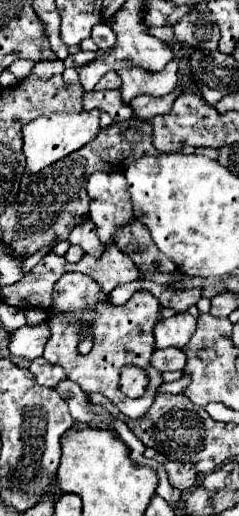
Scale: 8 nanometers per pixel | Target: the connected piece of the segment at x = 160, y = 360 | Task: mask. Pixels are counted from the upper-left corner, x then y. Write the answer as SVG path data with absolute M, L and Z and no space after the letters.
M162 348L152 352L152 366L158 372L168 372L168 370L184 370L186 358L180 348Z

